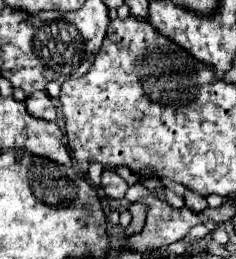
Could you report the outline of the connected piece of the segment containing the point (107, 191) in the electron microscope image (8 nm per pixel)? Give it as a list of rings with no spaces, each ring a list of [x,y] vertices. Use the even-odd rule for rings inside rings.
[[[102,172],[102,192],[108,202],[118,202],[124,198],[128,184],[116,172]]]

